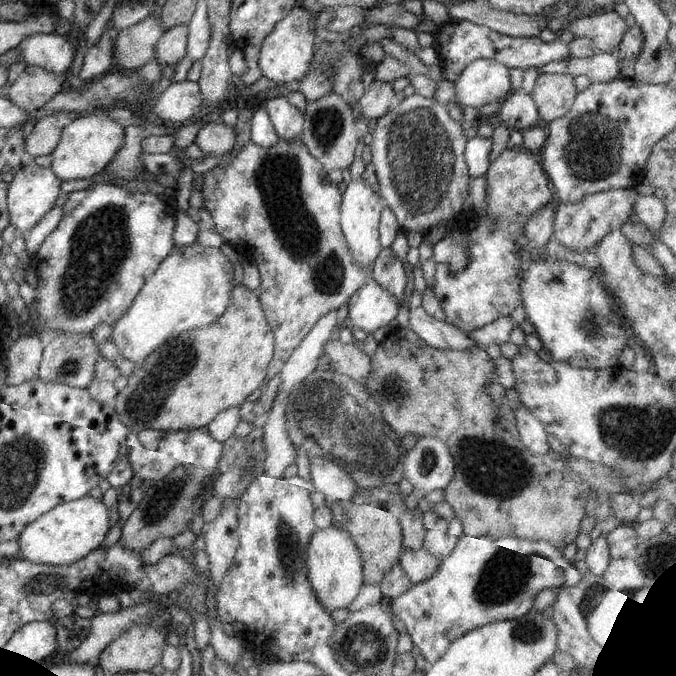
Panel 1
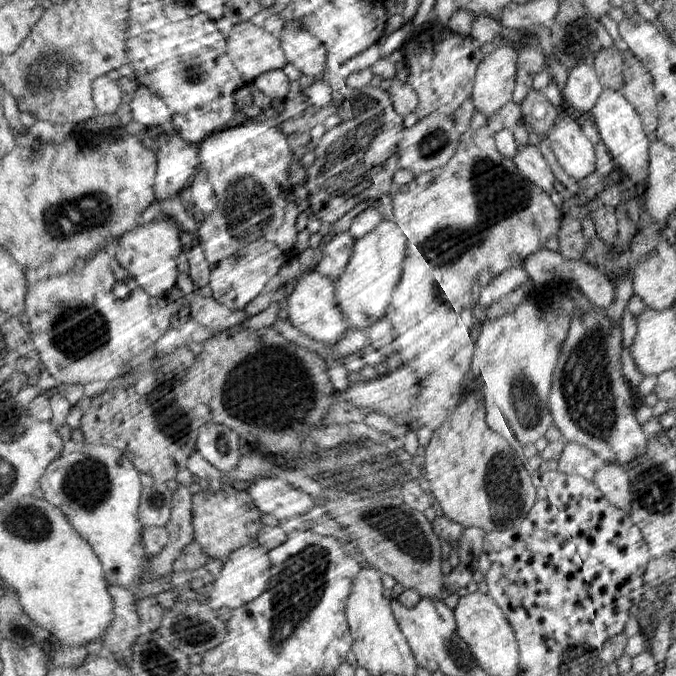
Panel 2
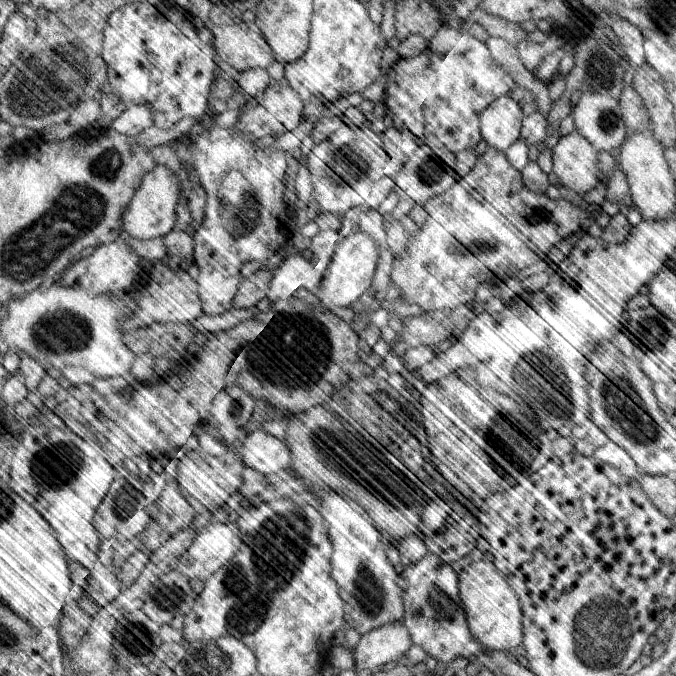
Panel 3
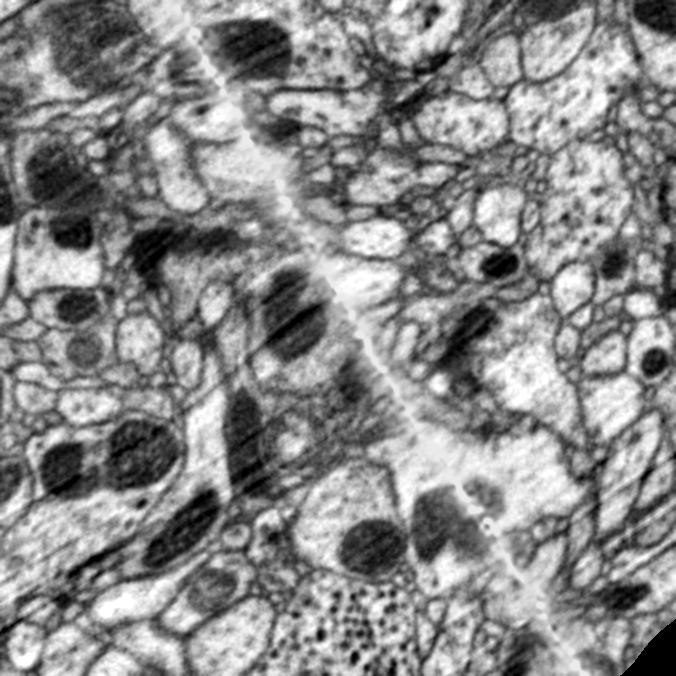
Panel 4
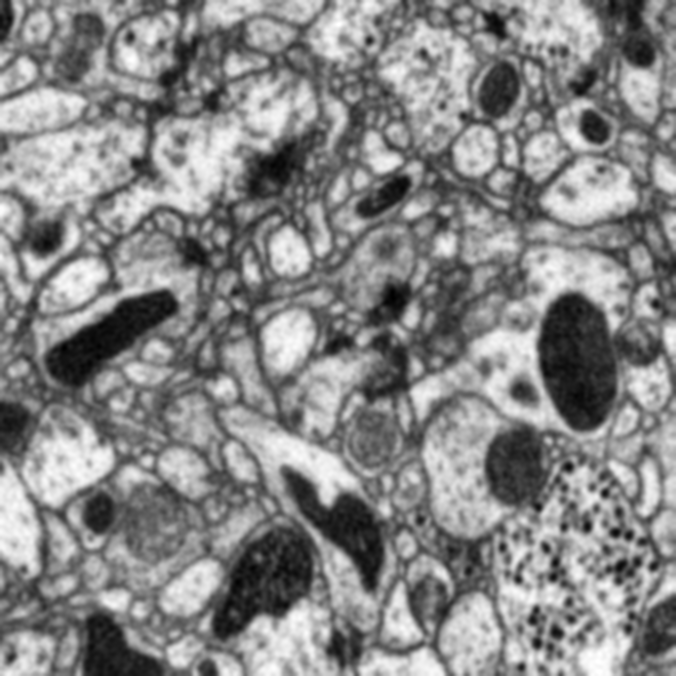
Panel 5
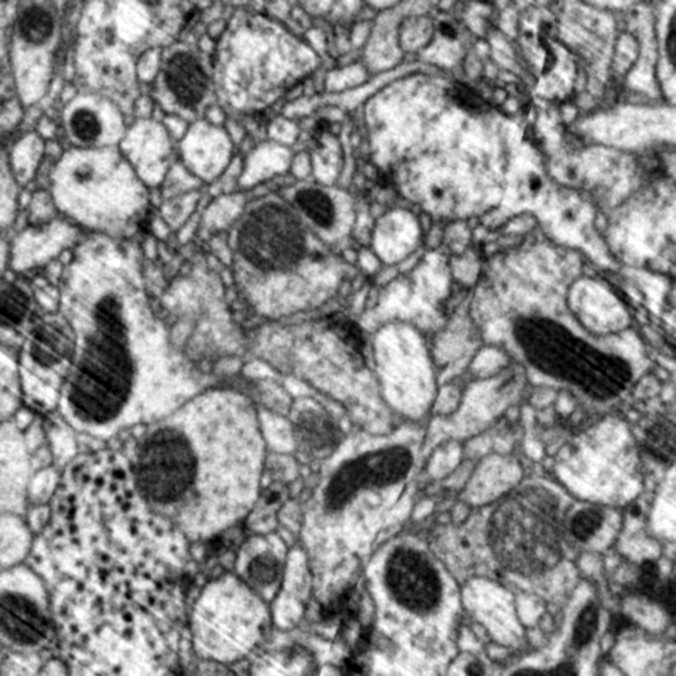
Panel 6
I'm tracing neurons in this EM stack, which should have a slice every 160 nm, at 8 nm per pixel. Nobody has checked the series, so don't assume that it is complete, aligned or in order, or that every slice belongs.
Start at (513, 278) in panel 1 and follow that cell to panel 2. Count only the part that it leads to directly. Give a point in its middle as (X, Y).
(250, 239)

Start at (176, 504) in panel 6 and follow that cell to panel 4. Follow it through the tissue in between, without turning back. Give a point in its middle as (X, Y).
(348, 525)

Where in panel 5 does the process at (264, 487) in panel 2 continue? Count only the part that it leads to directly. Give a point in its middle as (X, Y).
(242, 467)

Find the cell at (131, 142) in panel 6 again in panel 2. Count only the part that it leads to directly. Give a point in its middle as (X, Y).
(574, 152)

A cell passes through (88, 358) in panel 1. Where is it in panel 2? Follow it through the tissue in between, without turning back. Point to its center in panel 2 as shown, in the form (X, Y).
(576, 460)

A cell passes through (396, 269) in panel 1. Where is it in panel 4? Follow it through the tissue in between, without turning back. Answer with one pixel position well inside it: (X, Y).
(437, 237)

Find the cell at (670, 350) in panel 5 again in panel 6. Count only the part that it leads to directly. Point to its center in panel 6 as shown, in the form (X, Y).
(0, 393)

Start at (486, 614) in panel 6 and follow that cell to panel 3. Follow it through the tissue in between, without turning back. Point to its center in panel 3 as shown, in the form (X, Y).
(217, 544)

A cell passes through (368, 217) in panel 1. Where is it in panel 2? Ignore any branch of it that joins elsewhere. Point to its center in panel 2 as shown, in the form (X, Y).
(377, 267)

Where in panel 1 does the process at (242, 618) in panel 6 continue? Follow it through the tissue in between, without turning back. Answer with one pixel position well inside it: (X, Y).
(65, 532)

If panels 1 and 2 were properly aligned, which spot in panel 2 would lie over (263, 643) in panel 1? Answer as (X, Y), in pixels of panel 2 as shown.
(304, 664)

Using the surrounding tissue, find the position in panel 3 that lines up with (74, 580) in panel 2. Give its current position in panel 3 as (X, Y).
(56, 585)

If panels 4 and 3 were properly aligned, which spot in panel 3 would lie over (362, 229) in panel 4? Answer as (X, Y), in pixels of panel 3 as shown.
(274, 281)

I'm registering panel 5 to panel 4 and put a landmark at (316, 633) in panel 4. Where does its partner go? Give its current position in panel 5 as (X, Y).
(529, 570)

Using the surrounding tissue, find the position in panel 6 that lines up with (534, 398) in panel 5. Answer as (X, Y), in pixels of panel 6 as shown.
(150, 392)

